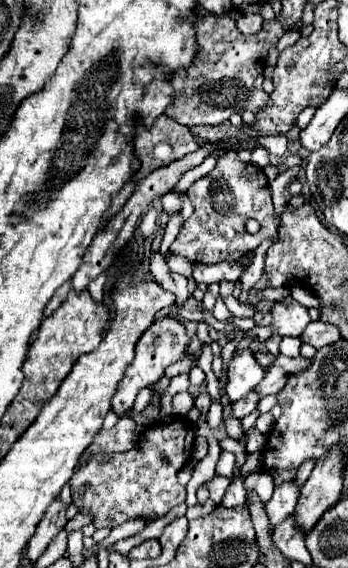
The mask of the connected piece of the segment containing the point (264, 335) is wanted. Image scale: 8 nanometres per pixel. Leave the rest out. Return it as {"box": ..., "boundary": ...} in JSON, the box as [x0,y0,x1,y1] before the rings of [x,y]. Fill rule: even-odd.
{"box":[245,325,272,341],"boundary":[[[256,325],[253,329],[250,331],[245,332],[245,335],[250,336],[252,339],[258,340],[258,341],[266,341],[272,333],[272,328],[267,325],[267,326],[261,326],[261,325]]]}

